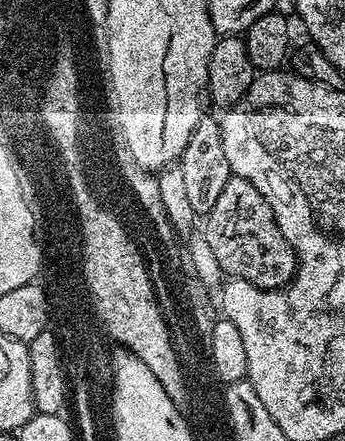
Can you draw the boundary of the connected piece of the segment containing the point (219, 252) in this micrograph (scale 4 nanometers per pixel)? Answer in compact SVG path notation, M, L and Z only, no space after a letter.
M231 174L216 206L212 206L212 210L205 213L204 220L206 220L204 231L208 238L208 246L212 246L212 254L216 254L216 262L220 262L227 277L235 276L238 282L254 284L257 288L267 290L285 288L294 279L294 273L298 271L298 257L295 256L288 238L284 238L272 214L272 206L268 206L264 194L260 194L260 190L252 186L252 182Z

